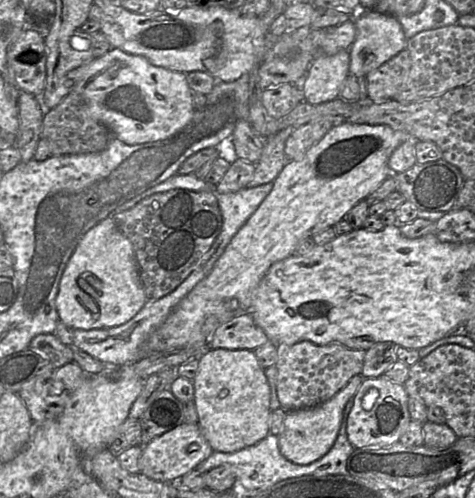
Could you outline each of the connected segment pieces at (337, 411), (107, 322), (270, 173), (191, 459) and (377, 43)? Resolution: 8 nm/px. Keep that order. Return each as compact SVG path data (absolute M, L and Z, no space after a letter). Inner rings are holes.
M355 375L329 400L317 406L287 411L278 436L281 454L300 465L310 464L323 457L336 441L347 402L353 399L364 379L361 375Z
M112 217L92 227L70 257L56 297L59 320L73 329L104 329L125 324L147 302L134 247Z
M292 127L268 136L260 159L255 163L255 173L247 187L255 187L273 182L289 162L285 152L285 142L293 132Z
M182 423L172 430L155 437L143 446L143 454L139 459L140 472L155 481L176 482L182 476L192 471L197 465L206 460L213 452L211 445L204 437L198 424ZM190 444L197 445L199 449L188 452Z
M360 10L353 16L356 27L355 40L349 48L349 75L365 78L368 73L406 49L407 38L401 24L393 15L373 10Z

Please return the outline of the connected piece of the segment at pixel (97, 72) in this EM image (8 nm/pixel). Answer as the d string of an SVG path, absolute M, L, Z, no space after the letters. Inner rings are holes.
M112 48L100 58L75 71L75 86L72 90L84 100L89 114L105 125L113 137L127 145L150 143L167 139L189 124L195 113L190 89L185 73L155 66L146 58L131 55Z

